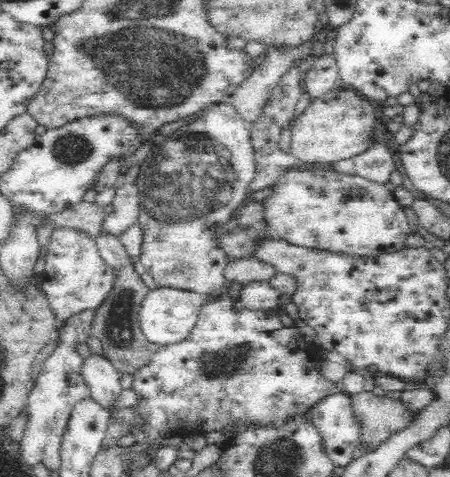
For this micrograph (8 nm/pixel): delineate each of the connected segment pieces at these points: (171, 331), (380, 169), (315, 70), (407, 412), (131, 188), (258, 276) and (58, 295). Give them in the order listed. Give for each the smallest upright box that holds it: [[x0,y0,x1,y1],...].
[[139,287,206,346],[333,142,394,184],[305,52,339,99],[350,391,418,453],[101,181,141,237],[223,256,277,285],[42,227,116,332]]

